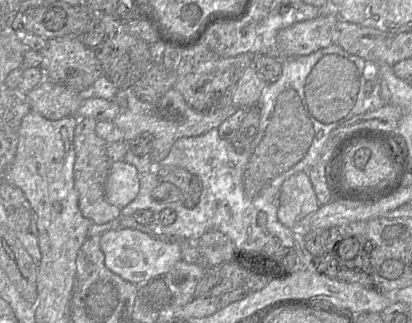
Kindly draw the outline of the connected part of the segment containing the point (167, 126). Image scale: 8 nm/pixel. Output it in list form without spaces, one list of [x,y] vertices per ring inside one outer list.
[[[126,88],[118,90],[113,100],[119,107],[119,113],[113,122],[122,131],[123,141],[129,142],[143,132],[149,132],[153,136],[149,157],[154,164],[158,164],[166,158],[177,139],[199,136],[213,128],[218,128],[238,109],[234,105],[230,105],[214,112],[200,113],[191,108],[175,88],[171,88],[154,101],[143,101],[133,95],[132,88]]]

